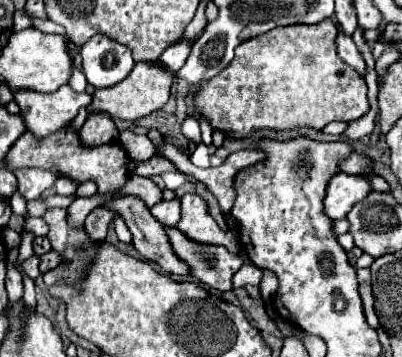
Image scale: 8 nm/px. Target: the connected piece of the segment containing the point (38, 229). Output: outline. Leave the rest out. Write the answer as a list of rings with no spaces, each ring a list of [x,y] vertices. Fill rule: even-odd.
[[[27,217],[27,221],[25,221],[25,225],[23,225],[23,231],[21,231],[21,233],[33,233],[35,237],[43,237],[47,231],[49,231],[49,227],[45,225],[45,221],[43,221],[43,219]]]

